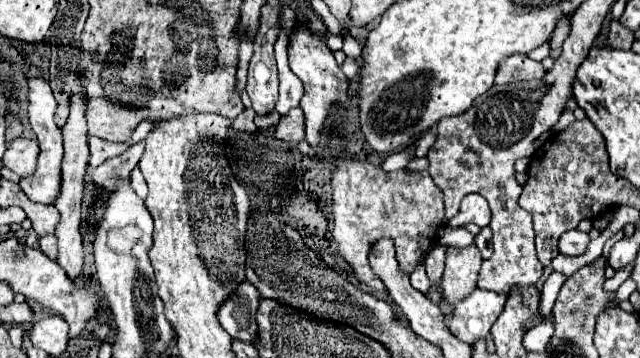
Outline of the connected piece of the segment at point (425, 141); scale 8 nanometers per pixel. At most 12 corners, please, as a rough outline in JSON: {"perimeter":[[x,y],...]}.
{"perimeter":[[425,131],[417,141],[417,157],[425,157],[437,135]]}

